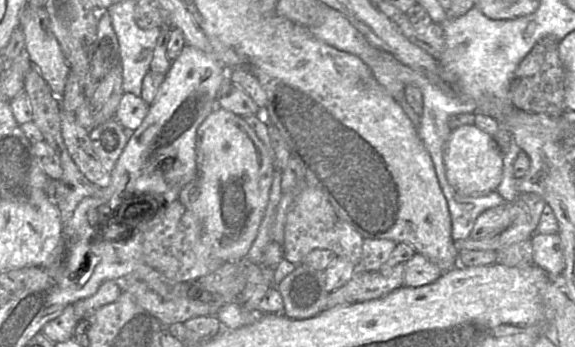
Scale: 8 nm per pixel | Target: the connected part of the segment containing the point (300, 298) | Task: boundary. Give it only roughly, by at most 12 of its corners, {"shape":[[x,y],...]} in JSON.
{"shape":[[299,265],[276,285],[283,315],[325,309],[324,271]]}

